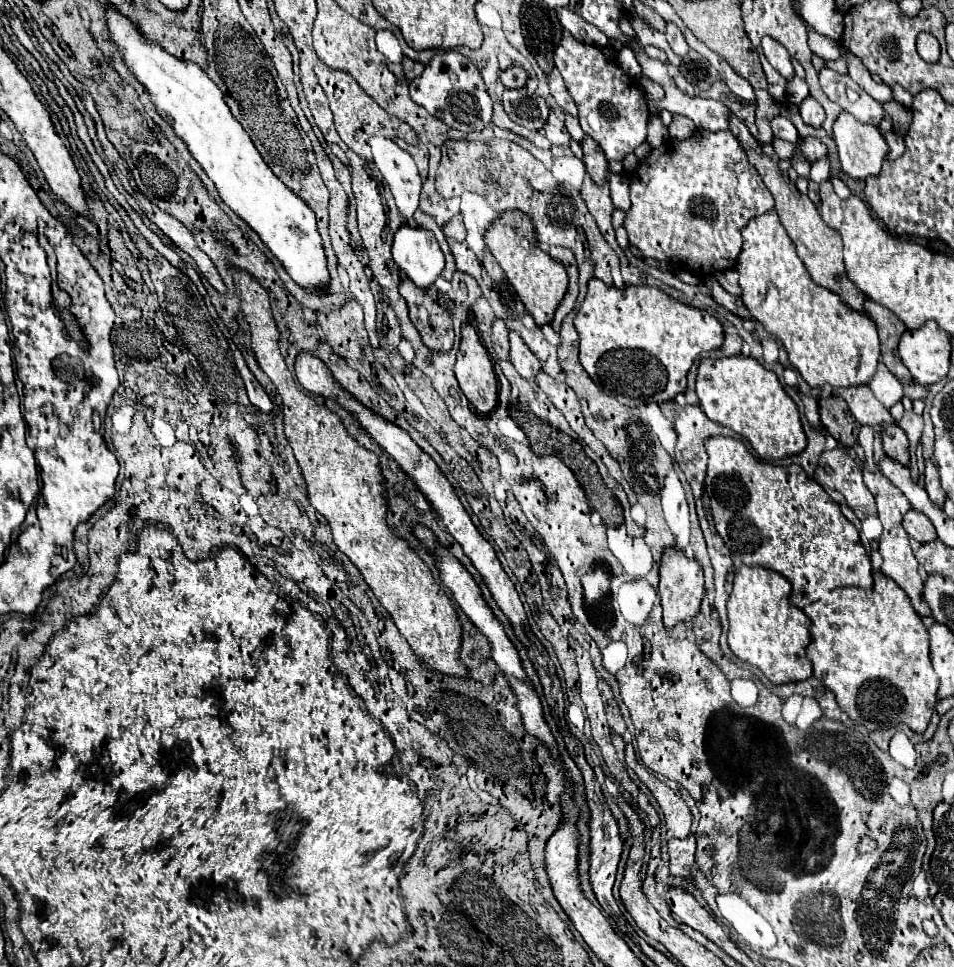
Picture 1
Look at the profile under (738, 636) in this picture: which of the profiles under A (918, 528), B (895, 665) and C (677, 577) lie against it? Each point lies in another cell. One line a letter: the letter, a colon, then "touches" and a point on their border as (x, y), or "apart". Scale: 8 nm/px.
A: apart
B: touches (809, 641)
C: apart

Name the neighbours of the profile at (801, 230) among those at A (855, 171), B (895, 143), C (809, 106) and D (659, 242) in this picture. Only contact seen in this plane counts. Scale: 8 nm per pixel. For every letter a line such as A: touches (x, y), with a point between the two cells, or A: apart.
A: apart
B: apart
C: apart
D: touches (753, 167)

